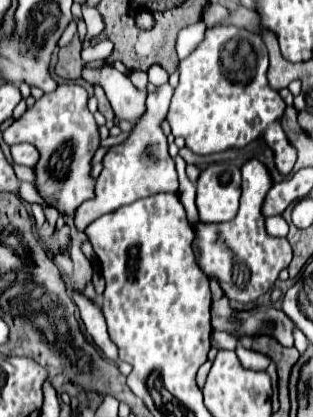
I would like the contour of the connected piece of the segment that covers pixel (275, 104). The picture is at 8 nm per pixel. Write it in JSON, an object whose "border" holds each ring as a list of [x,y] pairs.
{"border":[[[219,25],[205,31],[205,39],[181,63],[181,77],[175,89],[165,121],[171,125],[175,137],[183,137],[185,145],[199,155],[225,151],[231,147],[245,147],[253,139],[263,137],[266,144],[277,151],[275,167],[281,175],[289,175],[297,149],[283,137],[281,117],[285,101],[267,83],[267,47],[261,35],[233,25]]]}

